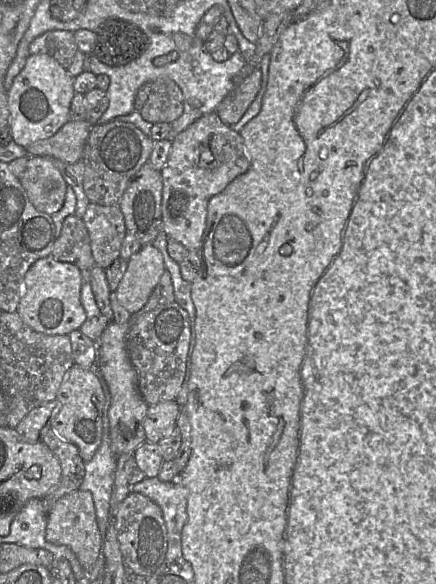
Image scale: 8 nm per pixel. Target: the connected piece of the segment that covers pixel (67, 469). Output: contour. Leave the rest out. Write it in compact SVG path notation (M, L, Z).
M50 422L41 430L41 439L56 455L61 465L61 478L44 497L42 504L46 510L50 510L56 501L64 494L79 488L84 477L84 460L79 454L78 447L59 437Z

